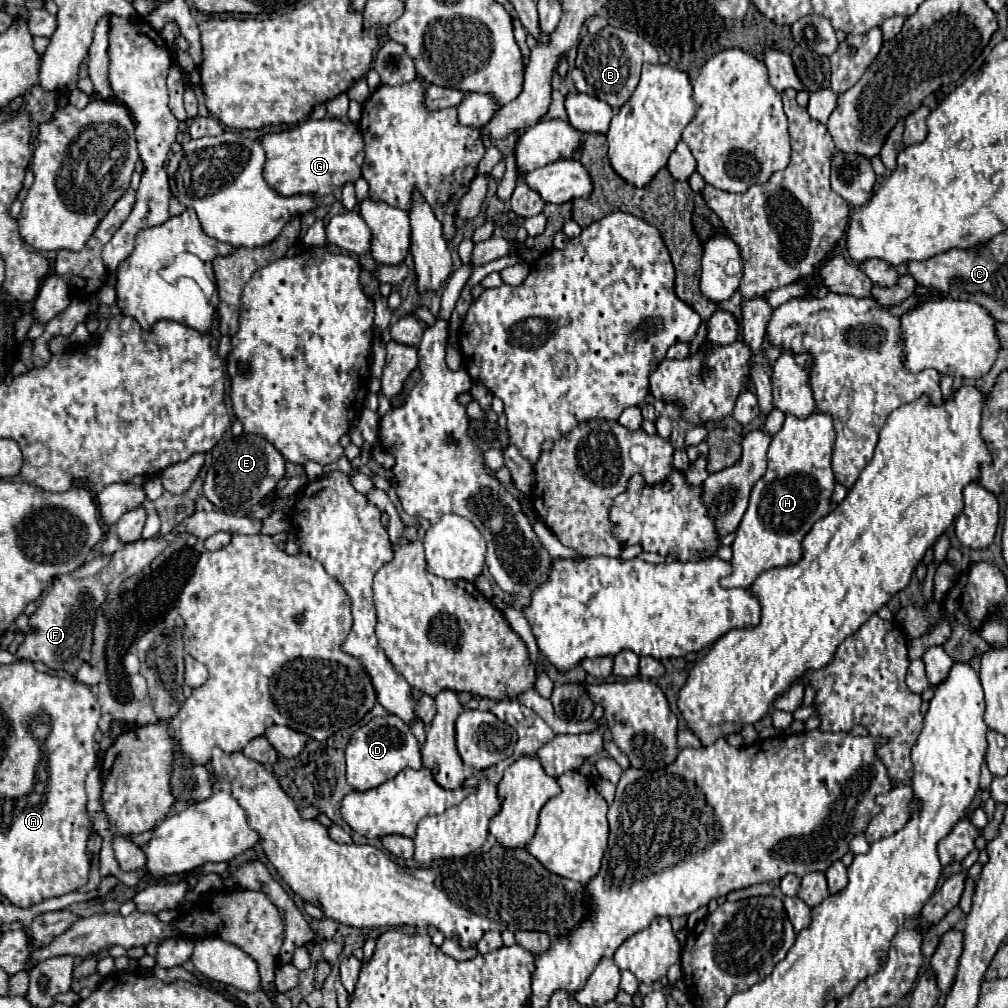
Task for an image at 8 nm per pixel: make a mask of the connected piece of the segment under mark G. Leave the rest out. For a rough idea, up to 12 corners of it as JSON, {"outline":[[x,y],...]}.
{"outline":[[310,118],[266,134],[264,178],[282,196],[360,178],[362,132]]}

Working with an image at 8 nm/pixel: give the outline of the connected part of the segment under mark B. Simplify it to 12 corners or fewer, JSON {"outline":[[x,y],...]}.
{"outline":[[606,26],[578,44],[578,92],[620,108],[644,64],[644,38]]}

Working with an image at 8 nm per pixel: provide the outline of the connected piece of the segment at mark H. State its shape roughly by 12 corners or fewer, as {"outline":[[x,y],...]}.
{"outline":[[786,416],[726,588],[796,564],[830,512],[834,426]]}

